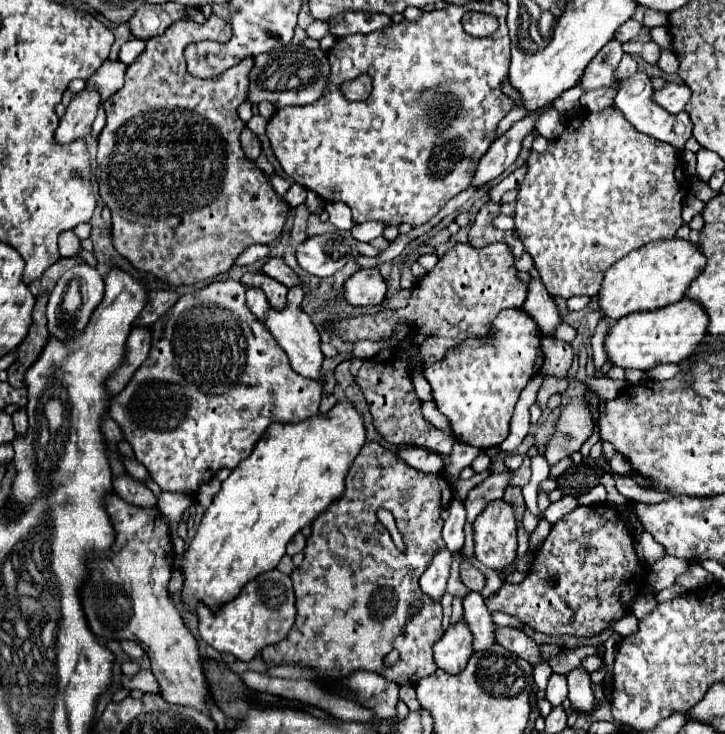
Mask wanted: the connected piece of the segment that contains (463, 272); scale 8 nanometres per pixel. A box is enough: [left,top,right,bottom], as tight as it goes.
[325,242,527,456]

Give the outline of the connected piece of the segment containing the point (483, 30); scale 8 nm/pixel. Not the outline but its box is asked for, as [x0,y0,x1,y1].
[463,12,497,36]

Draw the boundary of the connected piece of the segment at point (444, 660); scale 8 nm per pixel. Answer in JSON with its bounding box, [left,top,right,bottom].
[433,620,473,674]

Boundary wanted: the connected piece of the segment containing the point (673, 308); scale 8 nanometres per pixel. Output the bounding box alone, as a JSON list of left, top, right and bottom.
[605,298,709,370]

